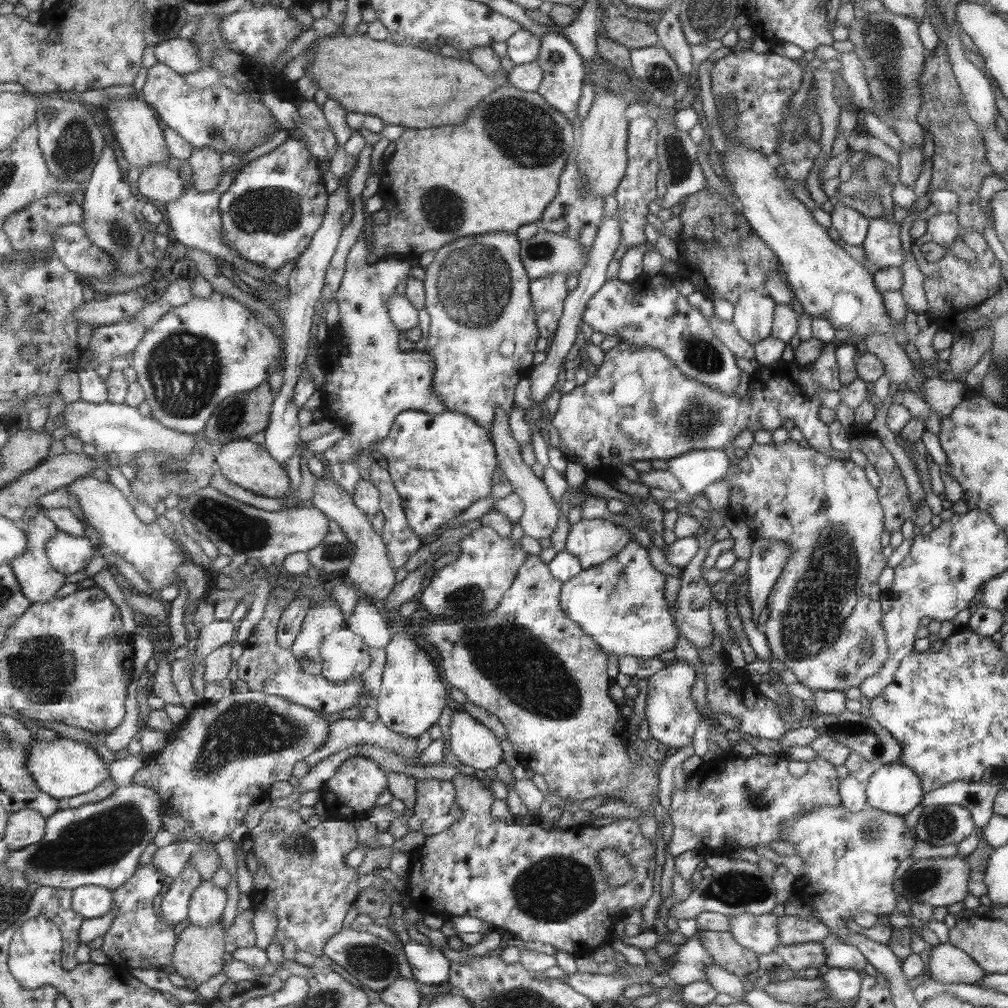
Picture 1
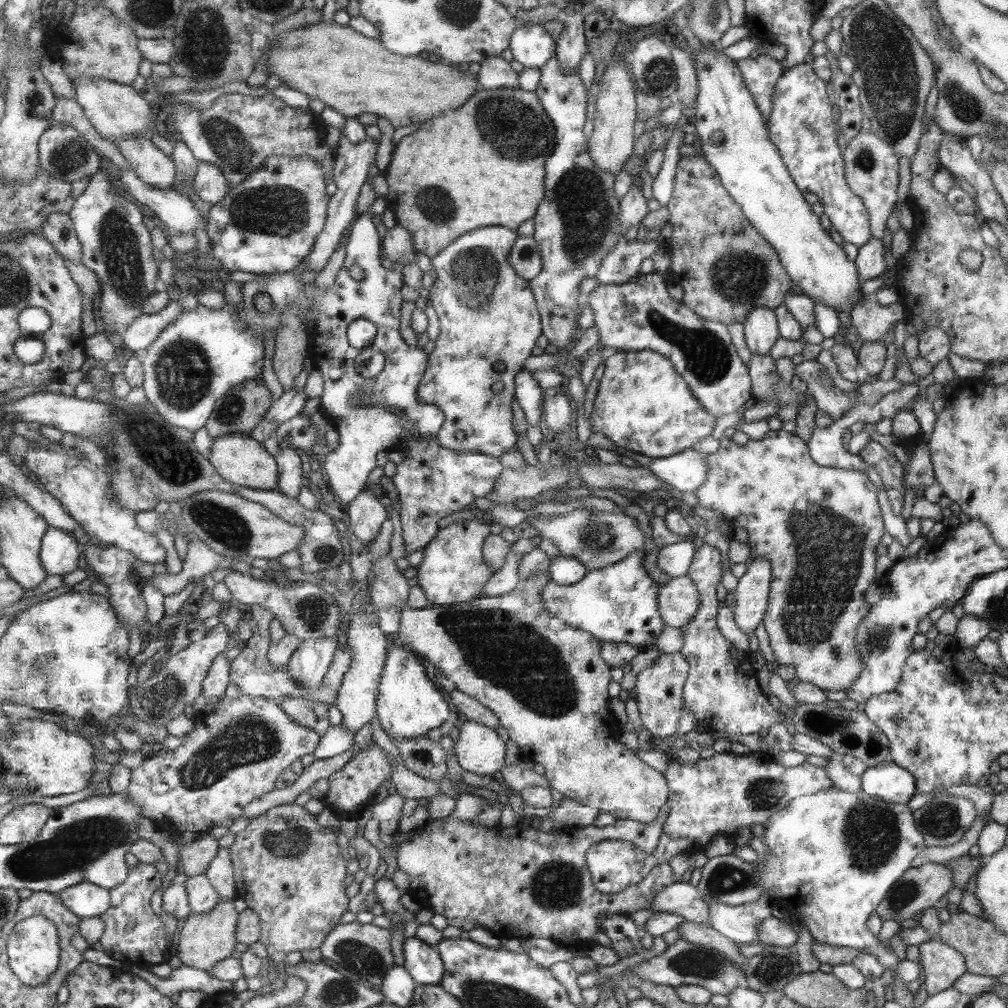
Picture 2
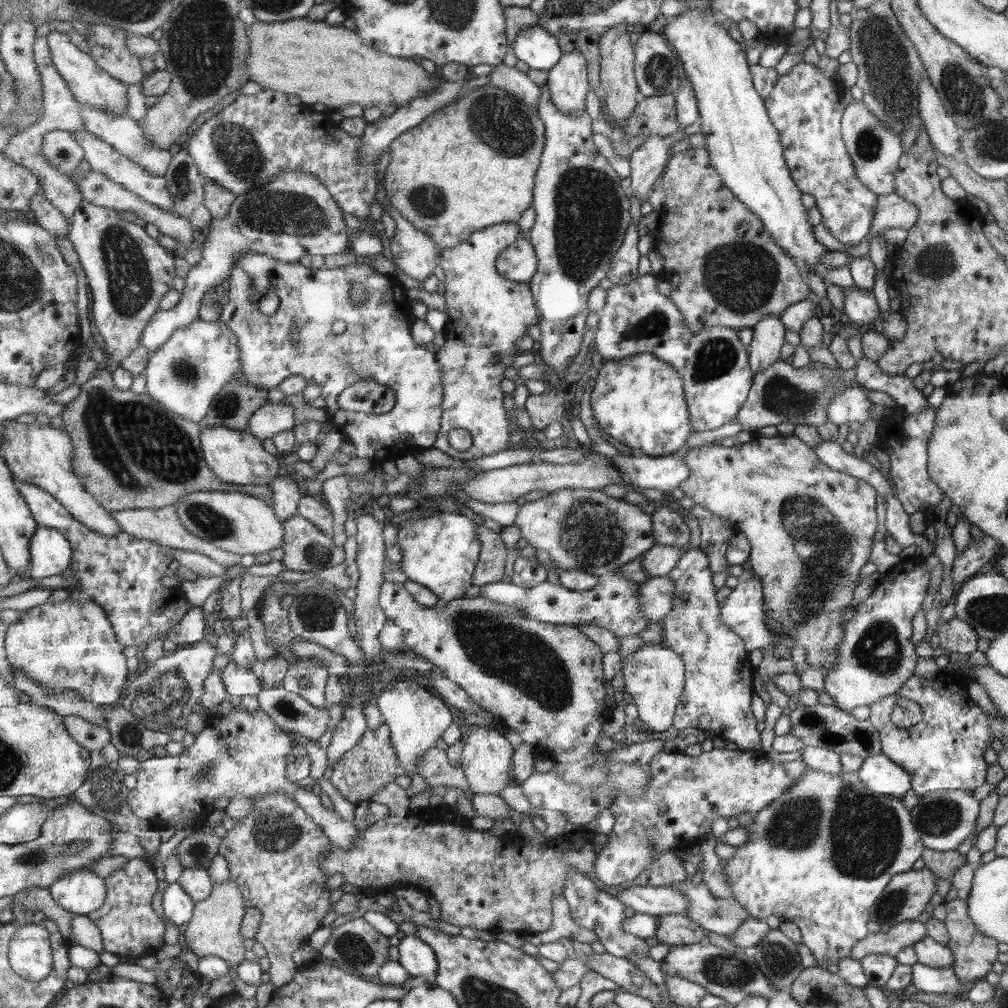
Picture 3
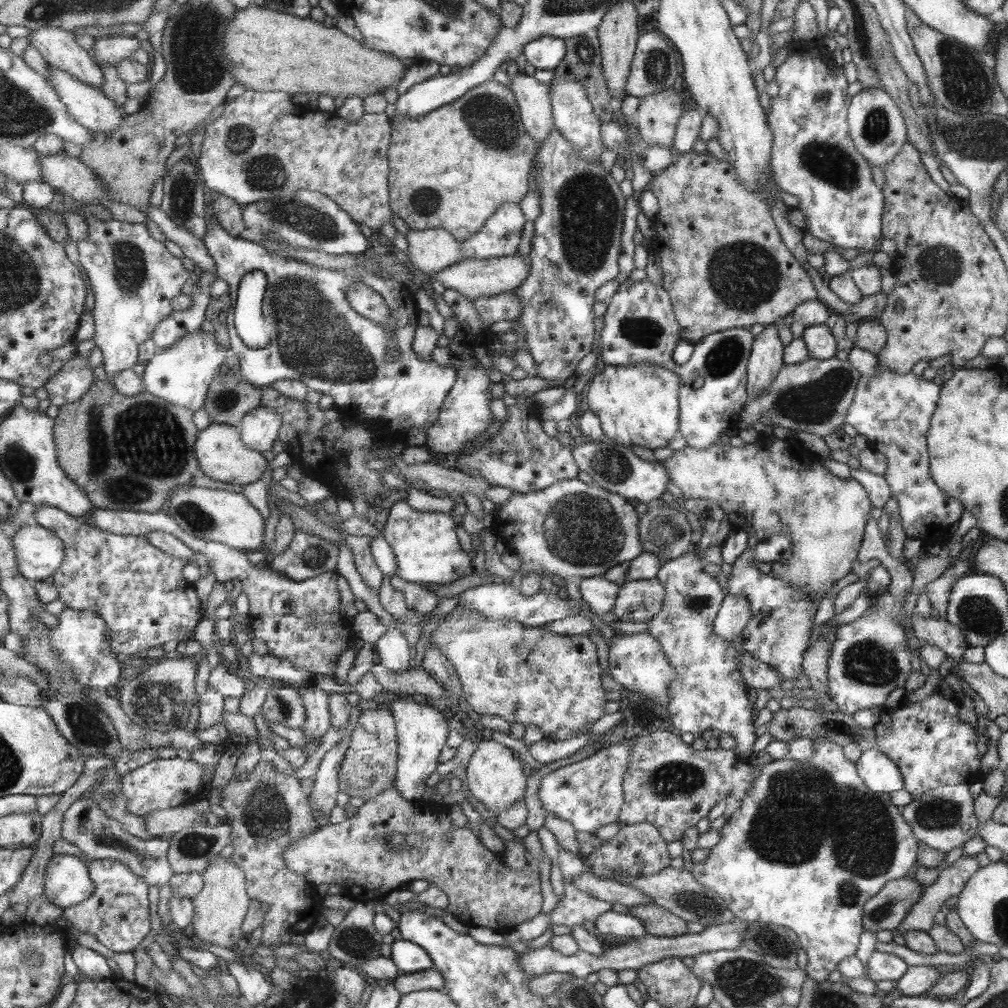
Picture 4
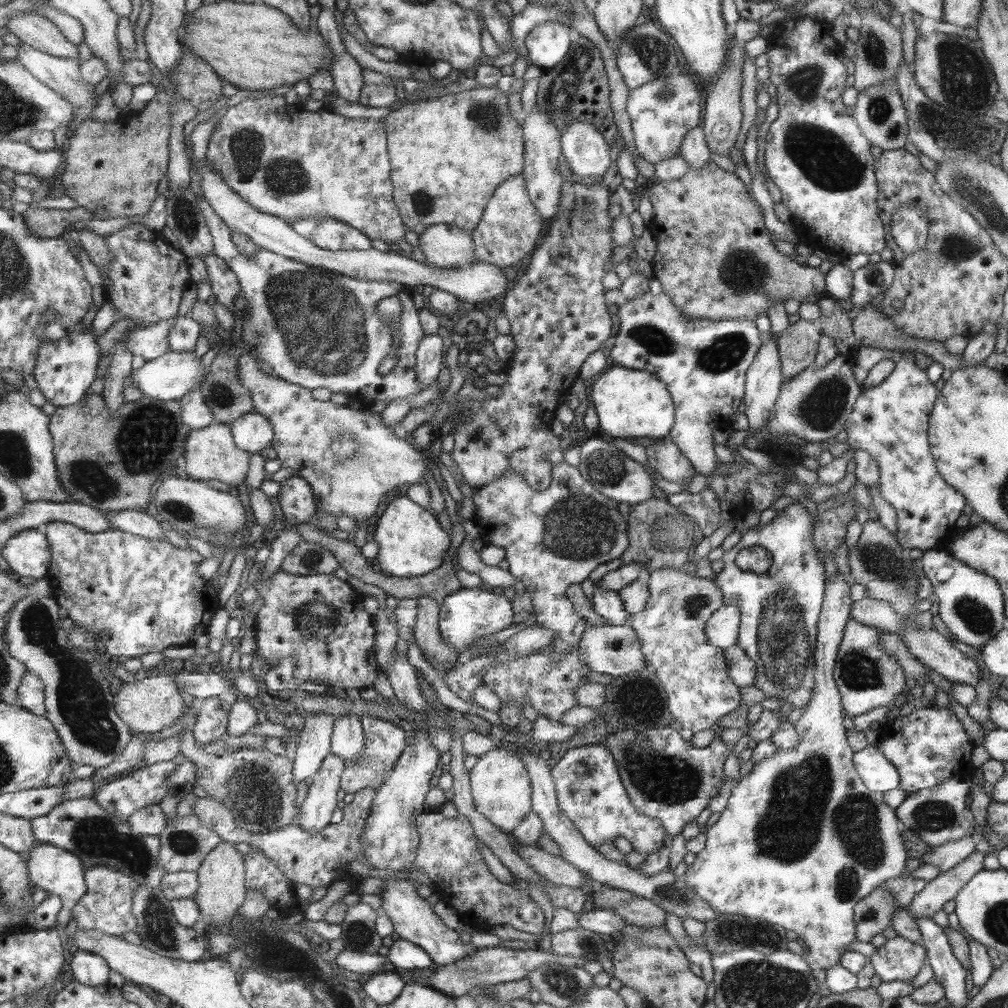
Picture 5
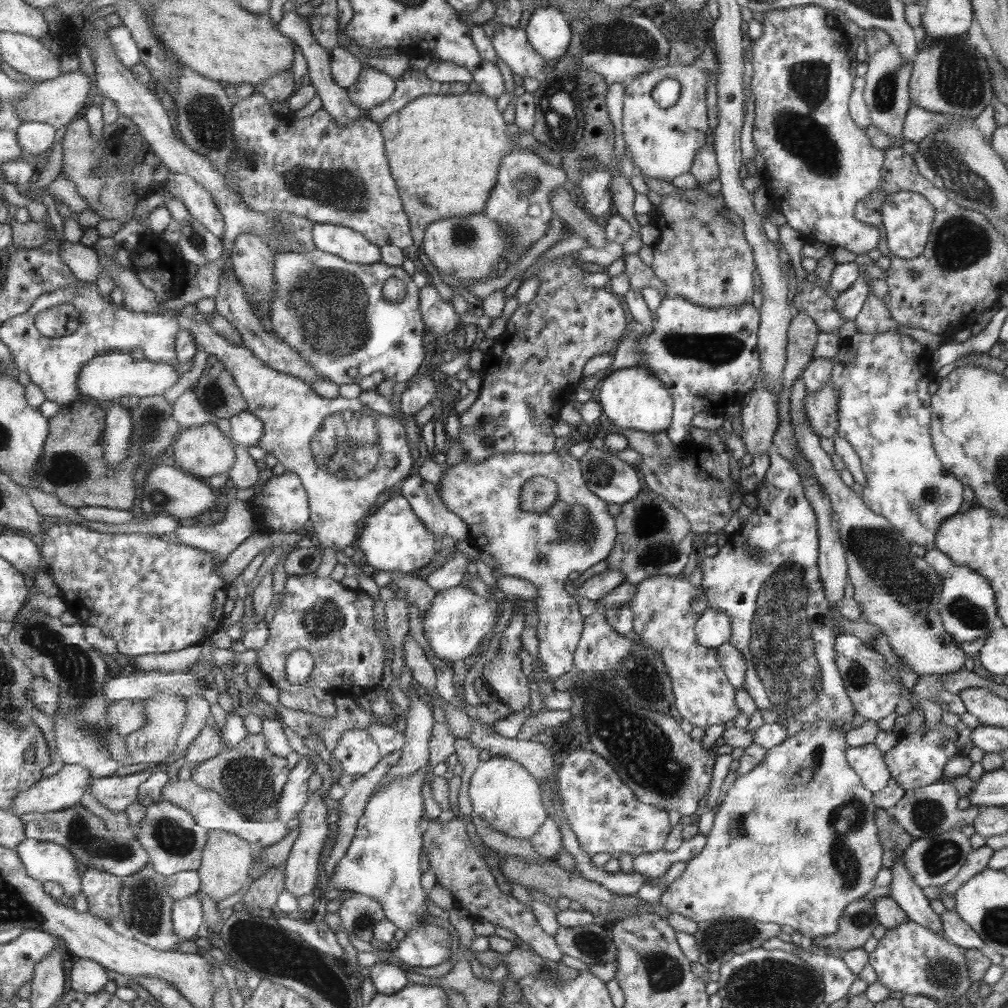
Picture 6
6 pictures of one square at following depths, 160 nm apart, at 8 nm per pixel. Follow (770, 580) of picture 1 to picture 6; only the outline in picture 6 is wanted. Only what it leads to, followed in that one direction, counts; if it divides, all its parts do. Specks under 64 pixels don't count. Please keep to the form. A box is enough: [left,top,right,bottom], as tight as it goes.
[695,606,731,649]

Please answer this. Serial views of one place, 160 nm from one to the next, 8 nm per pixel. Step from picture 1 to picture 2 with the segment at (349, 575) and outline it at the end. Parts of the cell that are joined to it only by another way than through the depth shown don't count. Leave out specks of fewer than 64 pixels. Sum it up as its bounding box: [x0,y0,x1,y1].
[370,555,668,823]

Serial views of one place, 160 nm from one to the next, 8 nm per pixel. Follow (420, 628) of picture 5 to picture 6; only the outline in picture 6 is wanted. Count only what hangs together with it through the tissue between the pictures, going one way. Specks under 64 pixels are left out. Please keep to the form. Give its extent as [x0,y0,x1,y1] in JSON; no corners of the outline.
[391,572,438,623]

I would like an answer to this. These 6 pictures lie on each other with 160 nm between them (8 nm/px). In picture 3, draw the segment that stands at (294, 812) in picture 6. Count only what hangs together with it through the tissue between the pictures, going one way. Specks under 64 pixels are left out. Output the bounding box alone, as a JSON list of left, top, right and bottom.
[283,658,330,708]

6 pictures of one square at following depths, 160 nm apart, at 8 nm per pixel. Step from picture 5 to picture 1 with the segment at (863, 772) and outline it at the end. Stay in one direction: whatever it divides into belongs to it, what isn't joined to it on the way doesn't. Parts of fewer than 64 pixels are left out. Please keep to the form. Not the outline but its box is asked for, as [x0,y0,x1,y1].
[865,762,923,815]

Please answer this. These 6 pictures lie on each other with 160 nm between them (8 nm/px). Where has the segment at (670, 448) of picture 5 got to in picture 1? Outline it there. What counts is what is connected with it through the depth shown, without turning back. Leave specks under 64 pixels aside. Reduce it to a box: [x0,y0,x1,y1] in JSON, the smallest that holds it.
[722,439,888,692]

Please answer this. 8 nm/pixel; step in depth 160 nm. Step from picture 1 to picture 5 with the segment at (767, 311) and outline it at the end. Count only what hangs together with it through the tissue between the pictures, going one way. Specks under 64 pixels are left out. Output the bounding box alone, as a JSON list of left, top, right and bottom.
[744,332,783,428]

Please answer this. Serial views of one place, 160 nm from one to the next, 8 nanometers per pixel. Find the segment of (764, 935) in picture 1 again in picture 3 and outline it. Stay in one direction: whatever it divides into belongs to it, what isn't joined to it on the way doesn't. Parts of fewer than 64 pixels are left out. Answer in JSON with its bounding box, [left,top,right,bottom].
[669,879,749,936]

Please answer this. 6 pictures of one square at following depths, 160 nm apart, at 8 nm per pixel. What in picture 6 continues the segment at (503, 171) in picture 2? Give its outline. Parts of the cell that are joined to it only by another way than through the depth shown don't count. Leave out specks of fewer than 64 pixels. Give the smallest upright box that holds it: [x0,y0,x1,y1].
[380,93,511,247]

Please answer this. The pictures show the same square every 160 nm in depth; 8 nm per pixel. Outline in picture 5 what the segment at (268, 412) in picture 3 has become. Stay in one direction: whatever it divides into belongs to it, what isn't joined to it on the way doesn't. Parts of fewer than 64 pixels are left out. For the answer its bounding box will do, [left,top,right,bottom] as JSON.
[229,412,275,454]

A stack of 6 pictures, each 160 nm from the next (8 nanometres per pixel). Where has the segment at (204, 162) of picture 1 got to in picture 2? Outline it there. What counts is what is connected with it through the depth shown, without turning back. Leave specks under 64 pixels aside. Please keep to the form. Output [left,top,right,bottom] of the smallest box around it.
[195,163,229,204]

